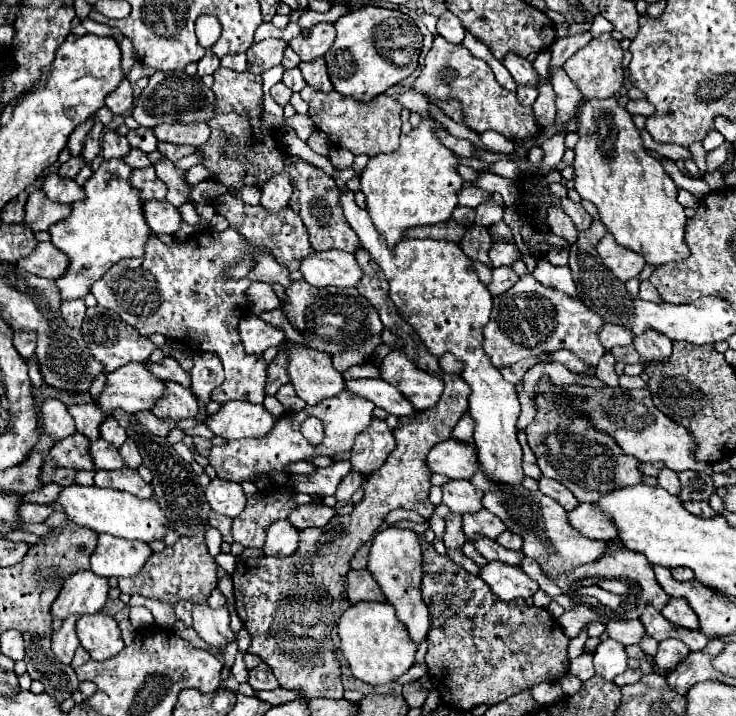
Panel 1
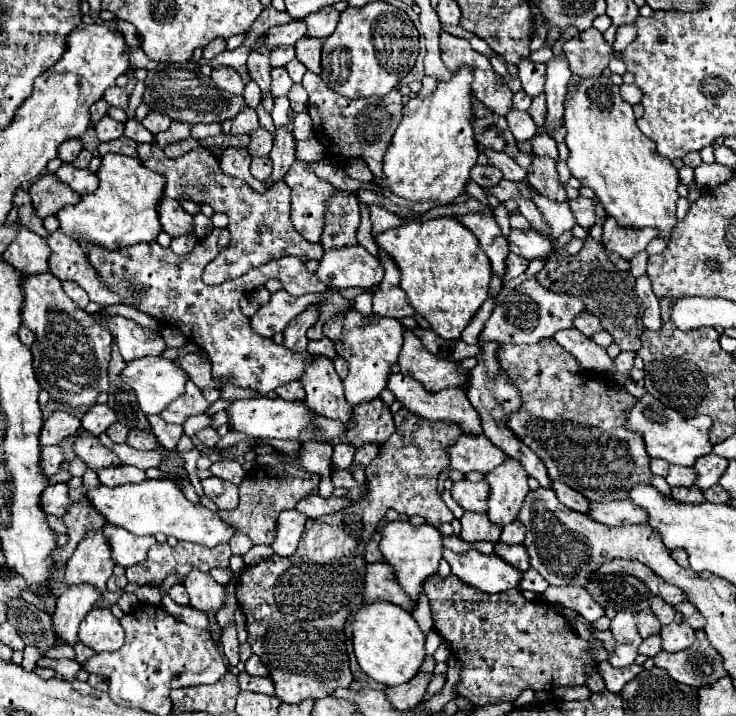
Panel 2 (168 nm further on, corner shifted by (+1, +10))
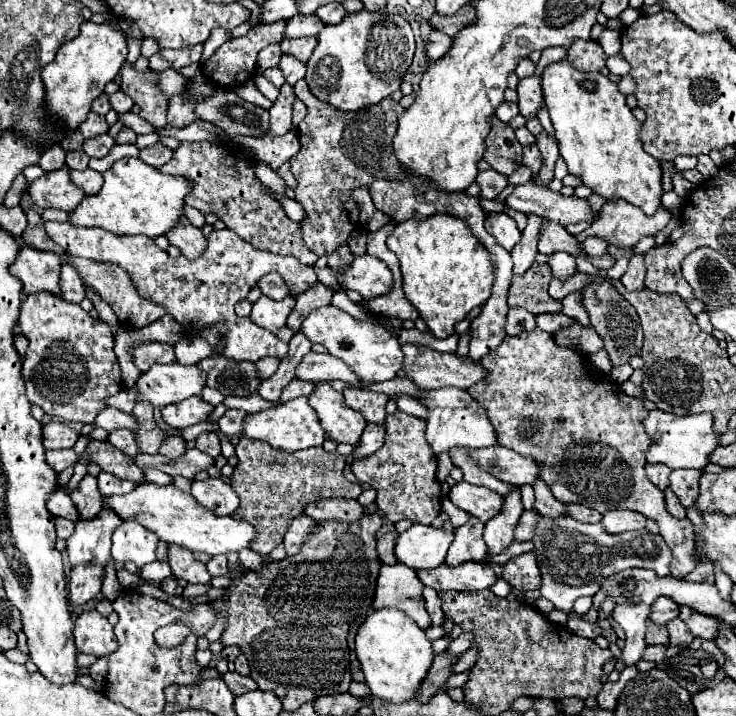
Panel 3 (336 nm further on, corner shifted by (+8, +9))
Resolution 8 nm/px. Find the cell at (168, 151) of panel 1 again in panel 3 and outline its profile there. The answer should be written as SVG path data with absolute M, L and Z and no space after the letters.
M156 143L156 145L152 145L152 147L146 147L146 149L142 149L140 151L140 159L144 161L144 163L148 163L148 165L152 165L152 167L160 167L160 165L164 165L164 163L168 163L170 159L172 159L172 149L170 147L166 147L166 145L162 145L162 143Z

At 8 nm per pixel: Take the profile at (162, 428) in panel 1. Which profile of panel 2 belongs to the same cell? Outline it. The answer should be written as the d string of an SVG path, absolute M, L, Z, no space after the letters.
M149 416L149 424L151 424L151 430L157 436L159 444L165 450L175 450L177 448L179 438L183 436L183 428L179 424L167 424L159 416Z

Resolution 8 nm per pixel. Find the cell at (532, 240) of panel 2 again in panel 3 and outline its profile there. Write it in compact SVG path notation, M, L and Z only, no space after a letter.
M494 213L486 219L486 229L496 239L498 245L502 245L506 251L510 251L522 237L518 225L514 219L510 219L506 213Z

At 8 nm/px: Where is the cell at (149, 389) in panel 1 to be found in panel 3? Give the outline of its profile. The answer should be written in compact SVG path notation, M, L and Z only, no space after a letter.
M154 363L146 373L140 373L134 391L138 403L150 403L152 407L166 407L180 403L192 395L200 395L204 389L204 373L194 365L180 363Z

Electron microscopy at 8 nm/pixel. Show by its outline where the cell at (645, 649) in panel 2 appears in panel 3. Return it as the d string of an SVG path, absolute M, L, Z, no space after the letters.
M648 645L642 653L642 659L644 661L654 661L654 663L660 663L664 659L664 651L666 647L664 645Z

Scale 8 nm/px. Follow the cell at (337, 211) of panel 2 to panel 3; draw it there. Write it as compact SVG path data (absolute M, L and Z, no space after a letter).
M340 245L336 251L326 253L326 257L330 267L346 267L348 263L352 263L352 251L348 245Z

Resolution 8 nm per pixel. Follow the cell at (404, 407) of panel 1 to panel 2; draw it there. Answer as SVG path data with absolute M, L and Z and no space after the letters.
M391 374L389 380L387 380L387 388L397 396L397 400L409 408L413 414L417 416L423 416L427 420L433 420L433 422L451 422L451 424L457 424L461 432L465 434L483 434L483 428L481 428L481 420L479 420L479 414L477 410L471 406L471 402L467 400L465 396L465 390L463 388L445 388L441 392L427 392L423 386L419 386L419 382L415 382L415 378L411 376L405 376L405 374Z

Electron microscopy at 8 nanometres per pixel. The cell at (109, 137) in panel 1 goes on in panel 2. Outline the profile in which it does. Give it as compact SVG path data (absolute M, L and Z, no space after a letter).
M105 116L103 120L99 120L95 124L95 132L97 132L97 138L101 142L109 142L109 140L115 140L115 138L123 136L123 124L115 122L111 116Z

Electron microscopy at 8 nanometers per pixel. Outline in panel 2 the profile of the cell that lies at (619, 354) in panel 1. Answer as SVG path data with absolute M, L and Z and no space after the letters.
M587 238L583 250L579 254L568 255L555 252L547 260L543 270L535 276L539 284L551 292L567 292L571 296L579 296L585 304L585 310L601 320L603 330L613 336L613 342L621 350L637 352L641 346L643 326L643 302L639 302L635 294L635 278L629 272L621 272L607 258L605 248L597 244L593 238Z

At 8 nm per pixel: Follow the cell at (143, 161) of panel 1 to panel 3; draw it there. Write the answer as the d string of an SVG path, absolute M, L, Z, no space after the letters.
M100 135L96 139L86 139L82 149L90 155L90 157L96 157L96 159L102 159L110 153L110 149L116 145L116 141L110 137L110 135Z

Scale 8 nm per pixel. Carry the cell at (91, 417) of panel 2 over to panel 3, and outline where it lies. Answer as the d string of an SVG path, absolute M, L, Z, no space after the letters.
M106 407L104 411L100 411L92 423L94 427L102 427L106 429L108 433L114 431L114 429L130 429L130 431L136 431L136 423L134 423L134 417L130 413L122 413L118 409L112 409L112 407Z

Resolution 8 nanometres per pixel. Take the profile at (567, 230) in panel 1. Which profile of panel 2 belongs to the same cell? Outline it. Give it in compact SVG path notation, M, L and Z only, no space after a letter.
M533 156L533 162L531 162L531 166L529 166L527 180L529 180L529 184L531 184L539 194L543 194L543 196L547 196L547 198L551 198L551 200L563 202L563 200L567 200L567 194L565 194L563 184L559 182L555 164L557 164L557 162L555 162L553 158Z

